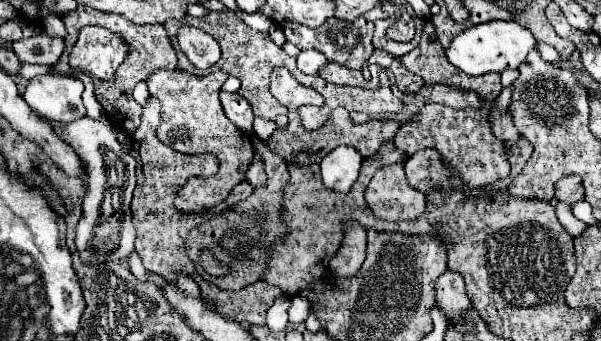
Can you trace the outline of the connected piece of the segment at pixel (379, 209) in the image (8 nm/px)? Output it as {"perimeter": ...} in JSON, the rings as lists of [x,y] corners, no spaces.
{"perimeter":[[[366,186],[364,196],[382,220],[416,220],[424,212],[424,194],[412,186]]]}

